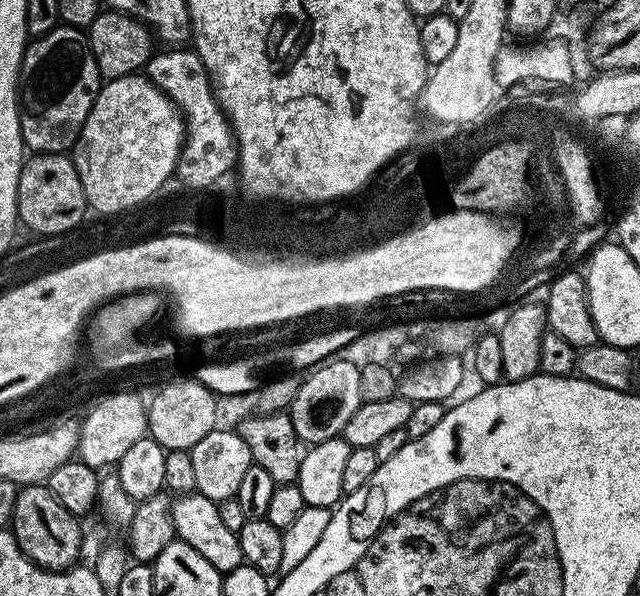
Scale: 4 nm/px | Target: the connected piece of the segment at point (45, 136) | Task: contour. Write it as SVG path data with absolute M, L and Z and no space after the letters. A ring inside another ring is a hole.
M60 26L49 30L49 34L36 36L28 43L23 52L23 64L19 67L19 121L23 143L32 153L58 152L66 153L74 149L85 126L85 118L89 118L89 110L93 110L93 102L101 87L99 67L91 53L88 37L80 29Z

